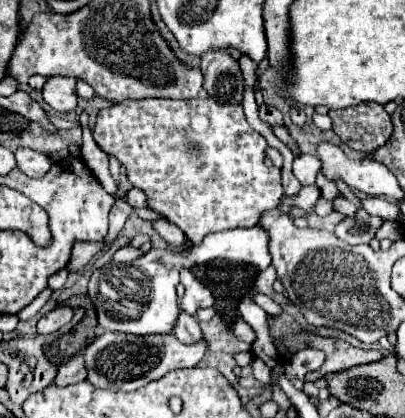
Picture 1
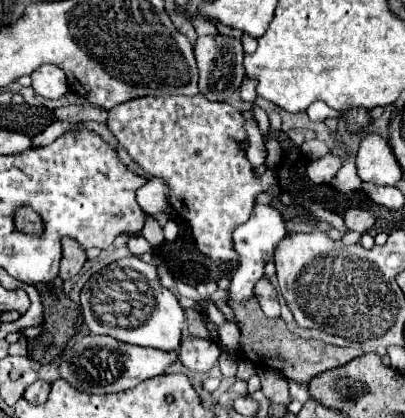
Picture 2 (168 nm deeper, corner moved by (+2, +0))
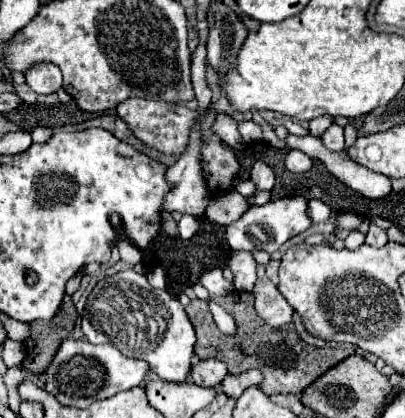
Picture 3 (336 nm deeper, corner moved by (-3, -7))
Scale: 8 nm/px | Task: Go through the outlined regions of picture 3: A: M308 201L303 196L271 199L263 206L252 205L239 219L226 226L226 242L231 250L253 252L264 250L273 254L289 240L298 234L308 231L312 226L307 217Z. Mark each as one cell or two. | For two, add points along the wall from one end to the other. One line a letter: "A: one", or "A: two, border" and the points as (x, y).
A: one

